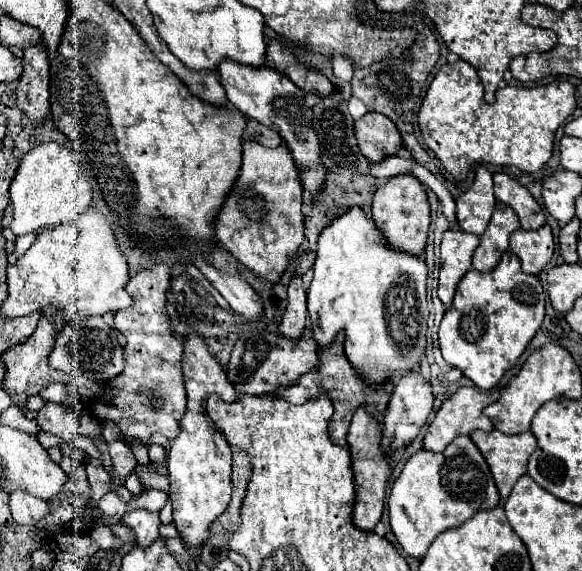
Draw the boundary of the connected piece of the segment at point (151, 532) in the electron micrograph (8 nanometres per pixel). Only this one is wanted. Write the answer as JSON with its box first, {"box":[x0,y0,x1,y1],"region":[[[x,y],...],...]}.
{"box":[125,511,159,549],"region":[[[131,511],[129,515],[125,515],[125,523],[131,525],[131,529],[135,531],[135,539],[137,545],[147,549],[153,541],[159,539],[159,513],[149,513],[149,511]]]}

